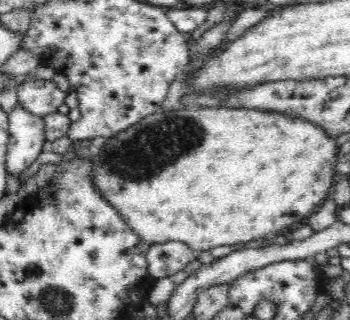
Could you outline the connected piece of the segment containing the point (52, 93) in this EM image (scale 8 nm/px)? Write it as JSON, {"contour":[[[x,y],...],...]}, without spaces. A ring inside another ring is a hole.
{"contour":[[[29,76],[17,90],[18,106],[35,116],[57,112],[65,104],[69,92],[60,90],[52,80],[41,80]]]}

